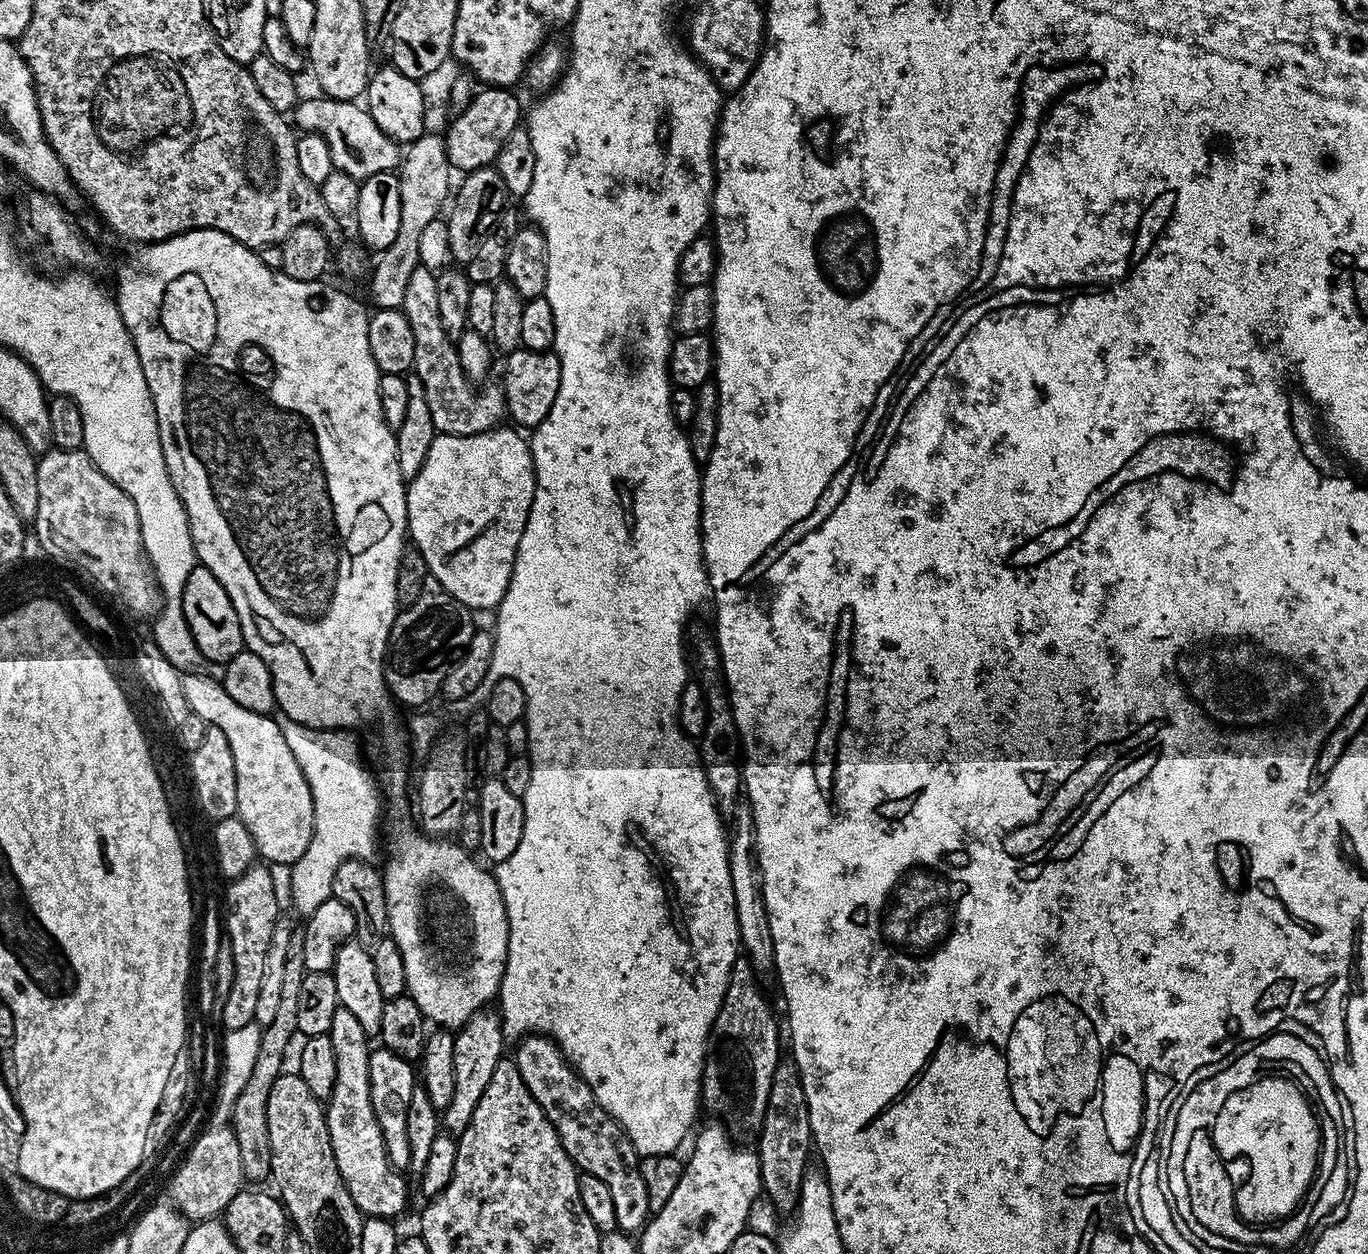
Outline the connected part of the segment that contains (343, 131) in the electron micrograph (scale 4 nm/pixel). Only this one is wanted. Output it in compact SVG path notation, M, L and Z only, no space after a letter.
M301 99L294 109L294 124L301 133L317 132L328 143L333 169L350 174L361 182L373 172L387 171L383 148L389 147L390 141L388 135L374 122L372 115L367 110L360 109L359 112L357 105L347 100L319 99Z

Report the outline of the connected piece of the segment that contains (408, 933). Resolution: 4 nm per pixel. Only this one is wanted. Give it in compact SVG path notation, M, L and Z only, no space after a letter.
M404 824L400 832L392 832L388 836L388 861L382 864L384 877L384 893L386 894L386 914L388 915L388 932L390 939L402 950L402 963L406 965L407 995L418 1002L418 1010L422 1010L425 1021L434 1023L444 1030L459 1030L472 1016L481 1011L483 1004L488 1004L497 999L500 994L500 983L504 977L504 963L508 957L508 919L506 906L500 893L500 887L495 875L483 868L483 863L475 864L470 852L460 848L458 843L448 838L429 838L419 827Z

